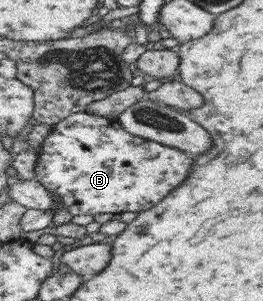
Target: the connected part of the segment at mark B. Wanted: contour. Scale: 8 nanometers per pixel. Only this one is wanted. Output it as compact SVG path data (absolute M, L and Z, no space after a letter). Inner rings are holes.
M81 111L78 113L73 113L68 116L65 120L59 122L52 126L52 130L44 139L41 149L38 152L38 160L35 166L36 180L43 183L45 188L47 188L53 195L57 195L61 198L63 202L63 207L55 210L56 206L53 208L54 212L66 209L72 216L77 215L95 215L95 214L121 214L123 212L132 213L143 213L149 211L151 208L156 208L161 201L165 199L165 196L169 196L175 188L179 188L189 176L191 176L191 170L193 170L193 160L187 158L187 153L177 149L177 147L168 147L165 144L155 142L153 140L145 139L137 135L129 133L125 130L123 123L119 122L118 118L105 118L99 115L94 115L87 111Z

